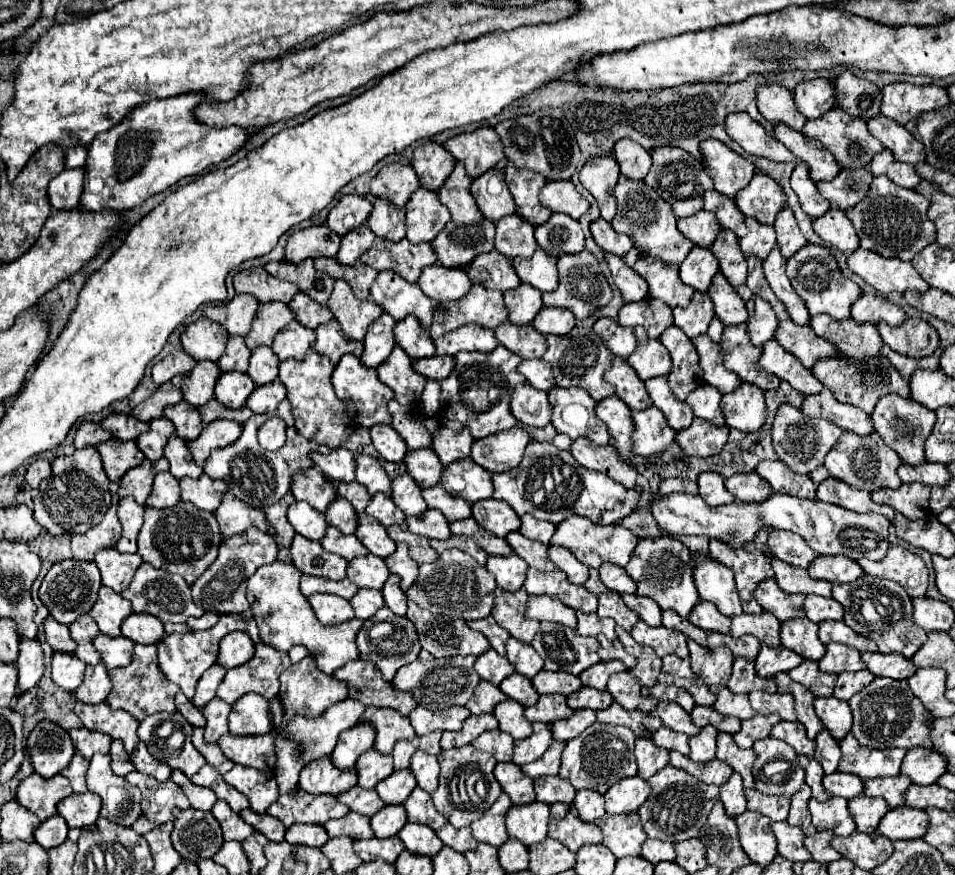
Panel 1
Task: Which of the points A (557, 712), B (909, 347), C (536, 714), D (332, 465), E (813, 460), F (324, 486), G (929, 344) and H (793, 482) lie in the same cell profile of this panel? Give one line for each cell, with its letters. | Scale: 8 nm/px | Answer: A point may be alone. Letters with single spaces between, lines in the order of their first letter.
A C
B G
D
E
F
H

